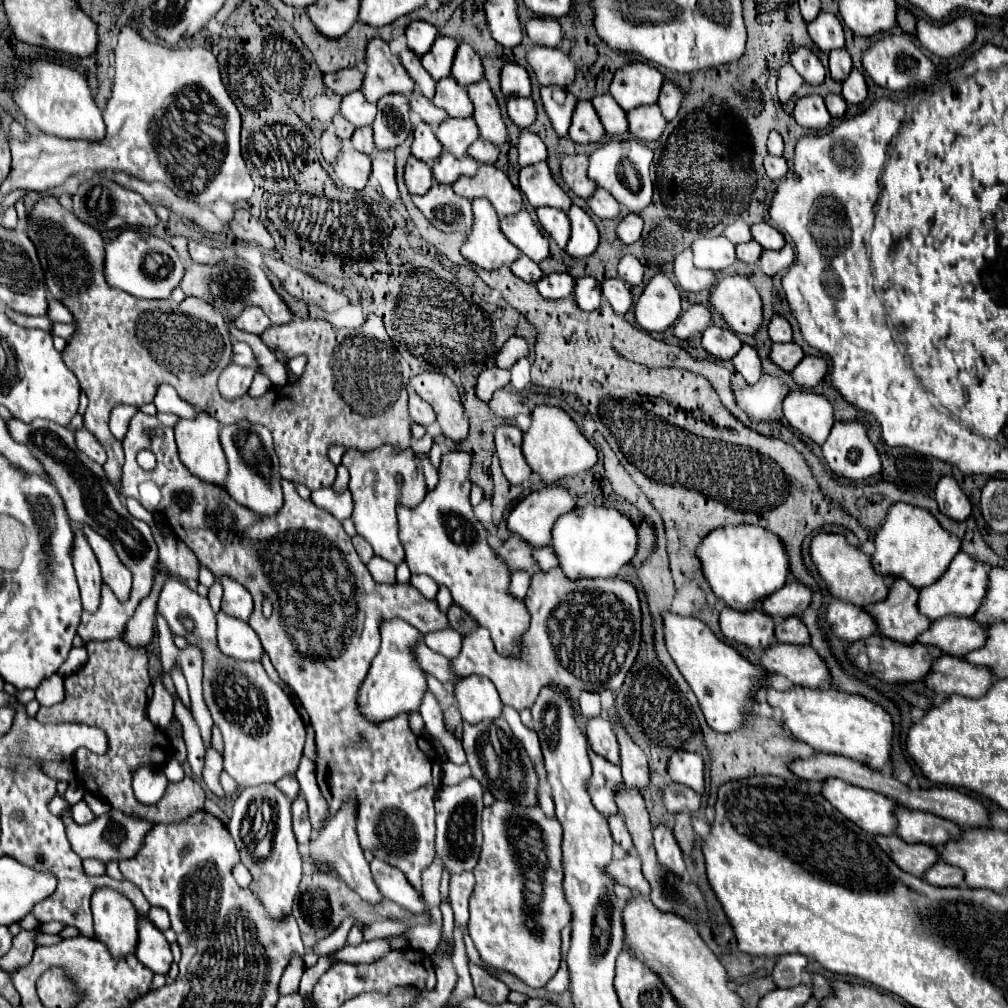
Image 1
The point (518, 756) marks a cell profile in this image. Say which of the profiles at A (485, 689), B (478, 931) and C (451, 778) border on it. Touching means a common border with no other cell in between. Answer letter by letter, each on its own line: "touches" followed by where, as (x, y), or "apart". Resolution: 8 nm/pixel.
A: touches (481, 720)
B: touches (516, 803)
C: touches (469, 767)

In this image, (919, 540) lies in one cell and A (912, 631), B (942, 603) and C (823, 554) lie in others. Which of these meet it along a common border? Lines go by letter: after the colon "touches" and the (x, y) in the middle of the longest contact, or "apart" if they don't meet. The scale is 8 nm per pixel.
A: touches (906, 580)
B: touches (942, 573)
C: touches (877, 570)

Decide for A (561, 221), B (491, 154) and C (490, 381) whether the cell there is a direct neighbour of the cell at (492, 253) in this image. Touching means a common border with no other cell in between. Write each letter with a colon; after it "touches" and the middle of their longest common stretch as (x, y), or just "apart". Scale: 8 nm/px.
A: apart
B: apart
C: apart

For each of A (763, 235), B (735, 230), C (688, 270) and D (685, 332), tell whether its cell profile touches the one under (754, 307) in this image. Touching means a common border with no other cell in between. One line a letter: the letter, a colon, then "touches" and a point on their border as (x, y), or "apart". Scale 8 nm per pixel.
A: apart
B: apart
C: touches (716, 283)
D: touches (712, 307)

